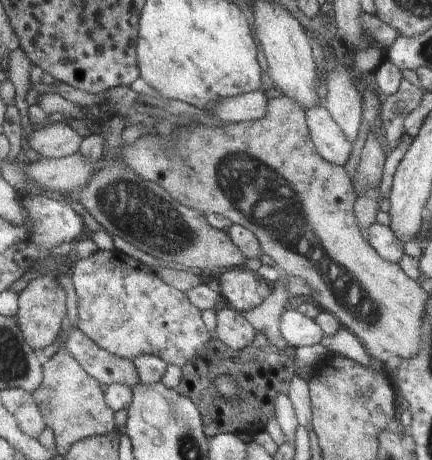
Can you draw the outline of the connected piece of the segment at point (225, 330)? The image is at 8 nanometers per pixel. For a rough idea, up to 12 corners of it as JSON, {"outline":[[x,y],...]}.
{"outline":[[237,309],[216,312],[215,338],[240,351],[257,330]]}

